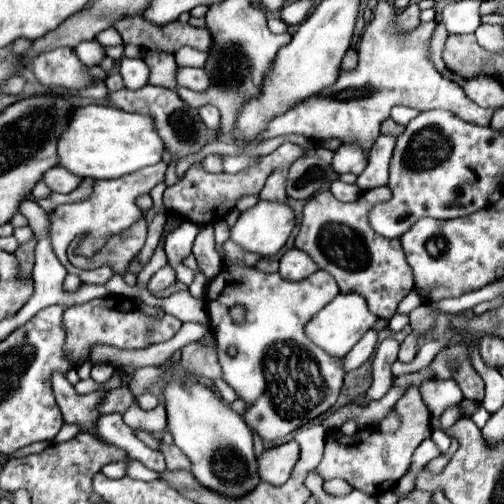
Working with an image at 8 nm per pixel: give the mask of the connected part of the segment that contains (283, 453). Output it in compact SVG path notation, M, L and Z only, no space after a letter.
M295 440L263 450L263 454L257 456L261 480L275 486L287 482L297 458L299 458L299 446L295 444Z

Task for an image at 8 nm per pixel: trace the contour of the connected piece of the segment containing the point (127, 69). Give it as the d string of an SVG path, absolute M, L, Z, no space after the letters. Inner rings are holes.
M123 58L119 62L119 72L125 80L125 86L131 90L143 88L149 80L149 68L141 58Z

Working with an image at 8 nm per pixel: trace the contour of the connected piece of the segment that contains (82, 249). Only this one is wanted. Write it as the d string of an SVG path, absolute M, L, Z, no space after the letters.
M161 160L155 166L147 166L139 172L115 178L115 180L95 180L93 182L93 194L89 200L83 202L75 202L75 204L61 204L57 206L51 214L49 214L49 240L53 246L53 252L59 256L61 264L65 266L67 272L77 274L81 278L81 282L89 282L89 284L103 284L113 276L113 270L103 266L103 268L95 268L95 270L81 270L71 266L71 262L67 260L67 246L73 242L73 238L81 236L81 244L79 244L79 254L83 256L93 256L95 252L99 252L99 248L103 248L103 244L127 230L129 226L133 226L137 220L141 220L143 210L137 206L137 198L143 194L149 194L157 184L161 184L165 180L165 162Z

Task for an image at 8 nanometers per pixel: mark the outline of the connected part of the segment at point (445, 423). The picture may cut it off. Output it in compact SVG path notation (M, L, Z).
M460 404L447 409L440 417L442 428L448 429L452 427L462 416L463 413L460 409Z

